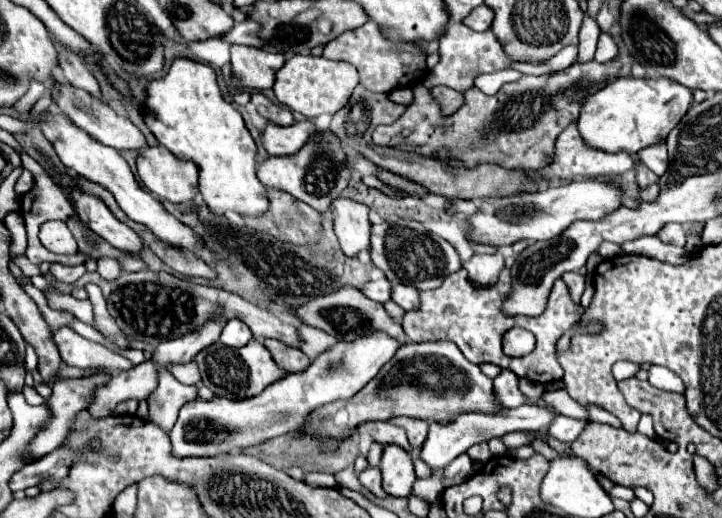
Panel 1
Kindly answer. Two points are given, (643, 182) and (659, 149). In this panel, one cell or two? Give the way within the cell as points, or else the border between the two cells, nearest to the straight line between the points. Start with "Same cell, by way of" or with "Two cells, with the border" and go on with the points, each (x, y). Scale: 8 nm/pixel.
Two cells, with the border (636, 164), (644, 165), (648, 170), (651, 170), (654, 174), (657, 174), (660, 177)

